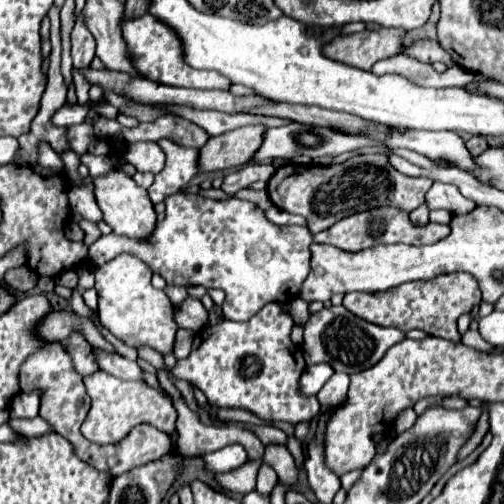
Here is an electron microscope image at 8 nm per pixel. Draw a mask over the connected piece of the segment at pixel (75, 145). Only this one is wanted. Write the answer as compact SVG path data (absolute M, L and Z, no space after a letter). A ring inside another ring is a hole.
M88 122L74 125L68 128L67 139L72 150L78 155L82 155L94 138L94 128Z

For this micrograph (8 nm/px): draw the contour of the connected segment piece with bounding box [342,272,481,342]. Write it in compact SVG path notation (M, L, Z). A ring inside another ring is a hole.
M466 272L439 275L428 281L413 281L401 284L385 292L369 294L365 292L347 293L342 305L359 318L365 318L377 326L393 326L399 330L425 330L431 336L459 342L457 320L461 314L469 314L473 306L481 304L481 292L477 280Z

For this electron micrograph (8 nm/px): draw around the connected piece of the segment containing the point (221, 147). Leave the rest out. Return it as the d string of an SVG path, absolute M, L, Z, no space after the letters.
M257 124L235 128L209 138L199 154L199 170L211 172L247 164L263 144L265 130L265 126Z

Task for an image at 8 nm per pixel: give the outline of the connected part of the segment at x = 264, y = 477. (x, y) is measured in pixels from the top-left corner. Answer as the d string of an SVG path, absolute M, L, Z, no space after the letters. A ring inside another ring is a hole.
M262 463L258 470L256 490L263 494L269 494L278 482L276 472L267 464Z

